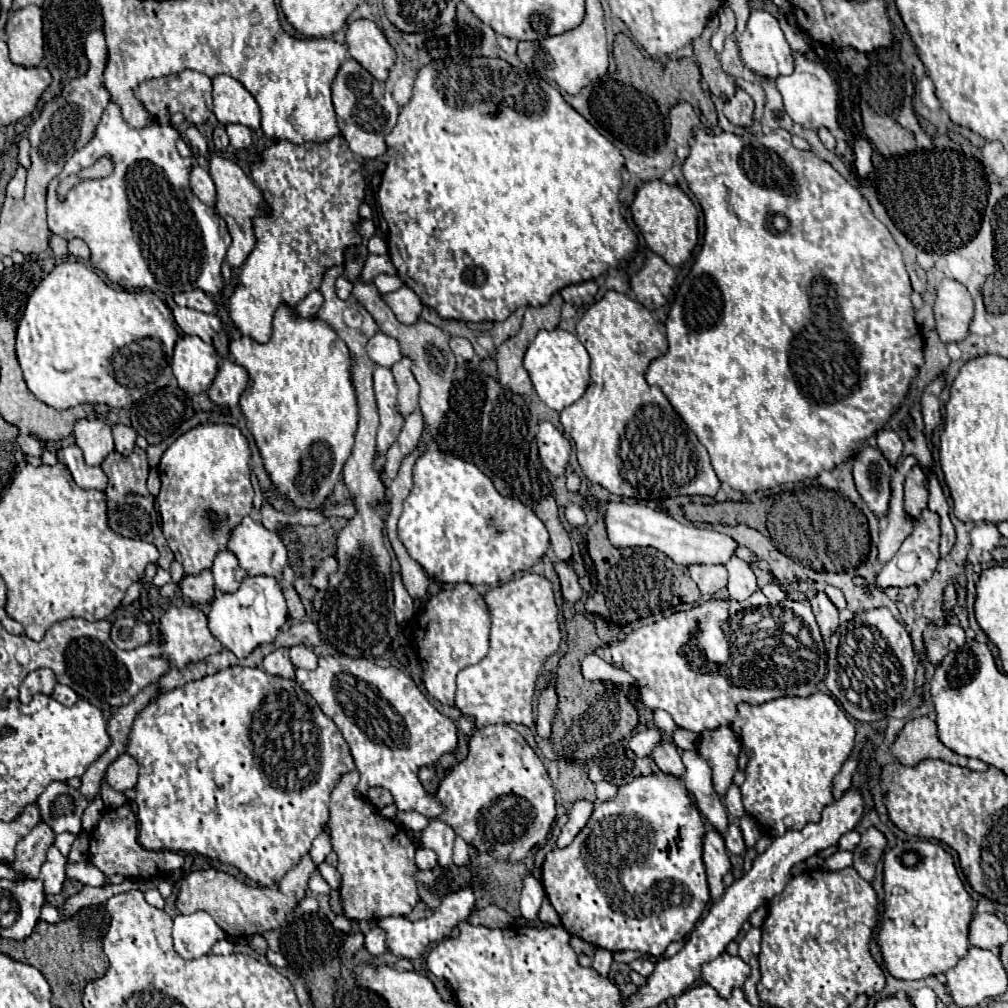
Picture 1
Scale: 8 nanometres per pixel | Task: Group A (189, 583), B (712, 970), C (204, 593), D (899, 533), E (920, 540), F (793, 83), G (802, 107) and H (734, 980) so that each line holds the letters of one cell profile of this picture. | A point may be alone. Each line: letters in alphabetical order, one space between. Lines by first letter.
A C
B H
D
E
F G

